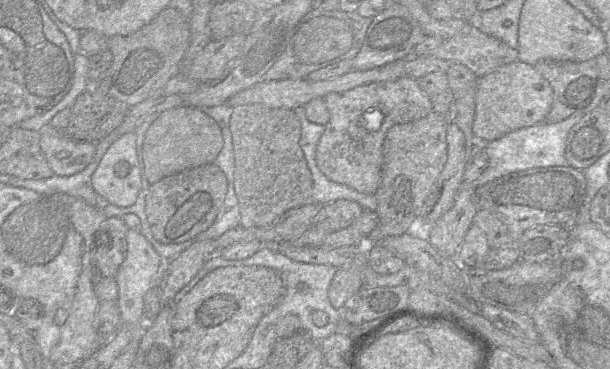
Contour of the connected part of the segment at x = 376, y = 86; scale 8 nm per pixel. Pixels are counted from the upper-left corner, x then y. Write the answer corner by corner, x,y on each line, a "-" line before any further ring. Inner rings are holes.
410,77
357,86
344,92
330,93
324,97
324,102
329,111
329,121
325,124
325,130
317,144
317,166
329,180
368,195
374,195
379,185
383,144
388,130
398,124
419,120
432,112
431,99
420,89
417,81
-
373,108
379,109
383,113
383,121
379,129
371,132
361,125
361,119
365,112

